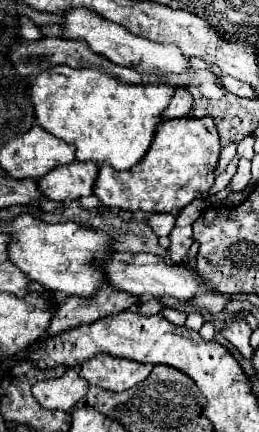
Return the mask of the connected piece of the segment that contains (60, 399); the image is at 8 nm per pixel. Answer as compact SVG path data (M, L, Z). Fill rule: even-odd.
M73 366L57 380L37 382L33 386L33 396L43 408L69 412L87 394L87 388L89 382L79 376L79 366Z

